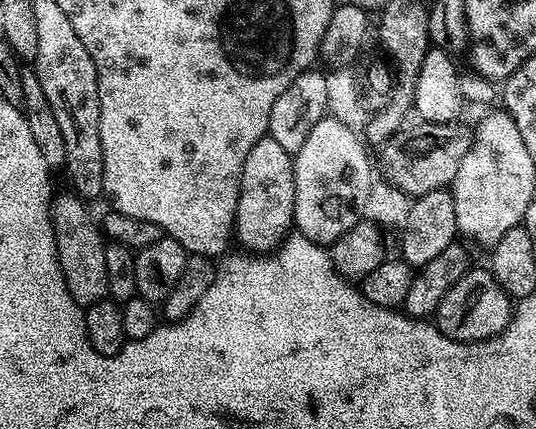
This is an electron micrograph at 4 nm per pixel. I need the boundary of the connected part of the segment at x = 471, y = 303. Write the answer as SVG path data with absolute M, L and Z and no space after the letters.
M491 269L472 270L469 274L461 273L450 292L442 296L434 315L434 325L455 342L485 342L507 328L513 309L513 299L500 287Z

